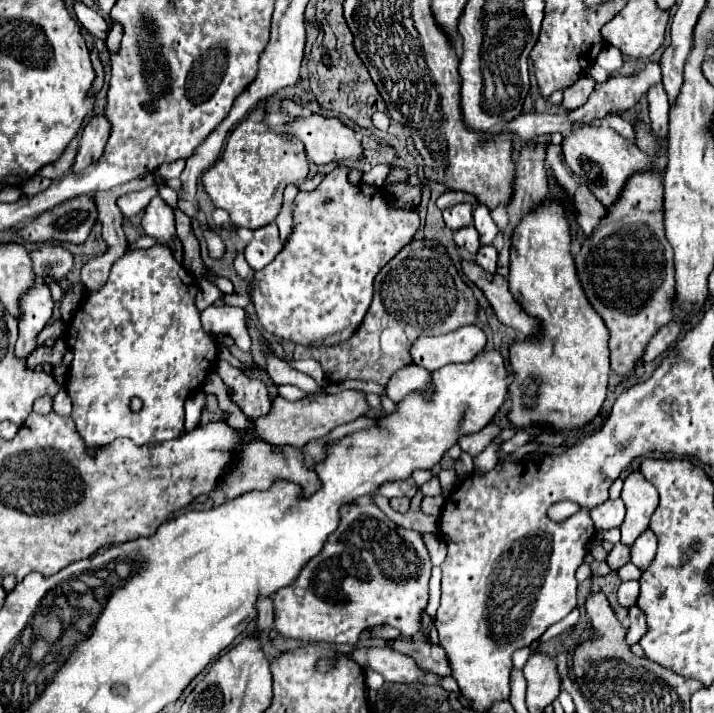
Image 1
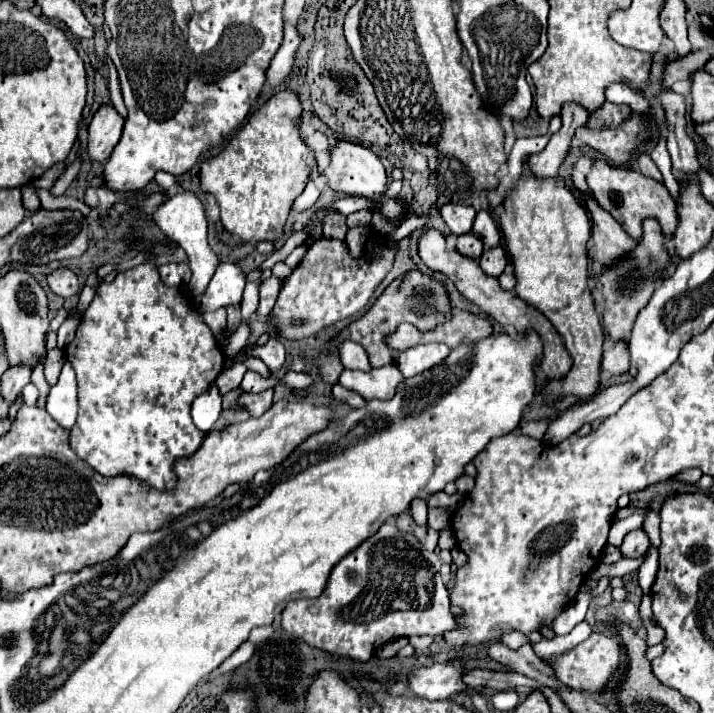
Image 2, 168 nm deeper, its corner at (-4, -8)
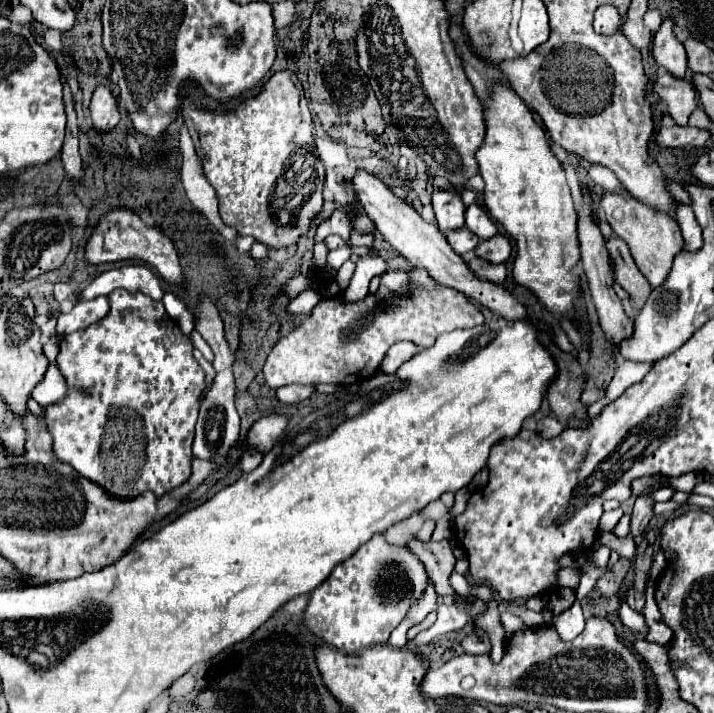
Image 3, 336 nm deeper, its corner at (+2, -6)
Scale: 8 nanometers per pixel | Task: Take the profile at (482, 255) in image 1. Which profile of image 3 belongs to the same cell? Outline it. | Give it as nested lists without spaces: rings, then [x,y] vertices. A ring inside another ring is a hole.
[[[496,234],[488,240],[482,240],[480,246],[474,250],[476,256],[480,258],[486,258],[488,262],[492,264],[500,264],[500,262],[506,262],[512,254],[512,244],[510,244],[510,238],[506,234]]]

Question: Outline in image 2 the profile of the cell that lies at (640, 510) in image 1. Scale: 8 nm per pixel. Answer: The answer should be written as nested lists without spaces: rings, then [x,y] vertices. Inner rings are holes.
[[[646,508],[642,528],[644,528],[644,532],[648,532],[648,538],[650,538],[650,544],[652,544],[652,546],[658,546],[658,544],[660,544],[658,526],[660,526],[660,516],[658,516],[658,512],[654,512],[652,508]]]

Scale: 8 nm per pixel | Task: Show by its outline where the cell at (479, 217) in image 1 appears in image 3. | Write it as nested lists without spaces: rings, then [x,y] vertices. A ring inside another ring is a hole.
[[[478,202],[468,206],[468,210],[466,210],[466,226],[468,226],[470,232],[474,232],[482,240],[486,240],[486,238],[490,238],[490,236],[494,236],[498,232],[496,222],[488,216],[484,206],[480,206]]]

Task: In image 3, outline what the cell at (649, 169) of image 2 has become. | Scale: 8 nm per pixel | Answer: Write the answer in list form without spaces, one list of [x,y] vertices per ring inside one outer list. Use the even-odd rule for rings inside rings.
[[[668,180],[668,182],[670,182],[670,184],[668,184],[668,188],[670,188],[670,192],[672,192],[674,198],[679,202],[691,205],[691,199],[686,190],[682,186],[680,186],[680,184],[672,182],[672,180]]]

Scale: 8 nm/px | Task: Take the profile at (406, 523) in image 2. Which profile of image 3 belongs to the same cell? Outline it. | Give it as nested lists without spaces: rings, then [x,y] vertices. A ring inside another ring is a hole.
[[[410,538],[408,548],[426,566],[426,572],[434,580],[434,586],[436,586],[438,594],[452,596],[456,606],[464,606],[464,604],[476,600],[474,596],[458,596],[454,592],[454,588],[450,586],[450,574],[454,572],[456,556],[452,554],[452,548],[450,548],[448,540],[442,540],[442,542],[432,542],[432,540],[430,542],[420,542],[416,538]]]

